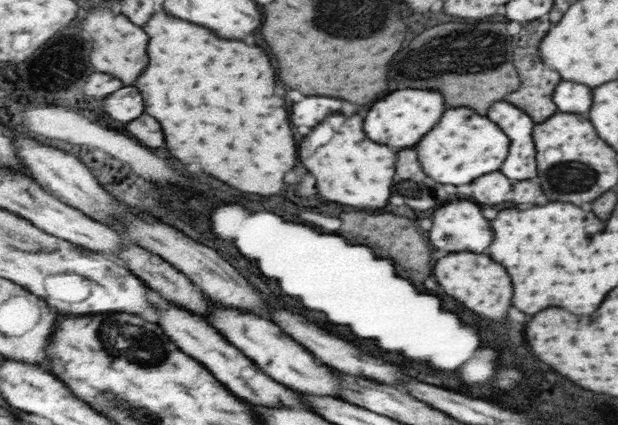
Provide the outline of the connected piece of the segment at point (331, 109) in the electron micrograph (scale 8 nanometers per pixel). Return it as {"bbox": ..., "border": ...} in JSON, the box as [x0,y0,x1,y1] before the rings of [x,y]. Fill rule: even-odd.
{"bbox":[291,97,341,127],"border":[[[305,97],[303,101],[291,105],[293,125],[315,127],[321,119],[325,119],[331,113],[337,113],[339,109],[341,109],[341,101],[339,99],[331,99],[331,97]]]}

